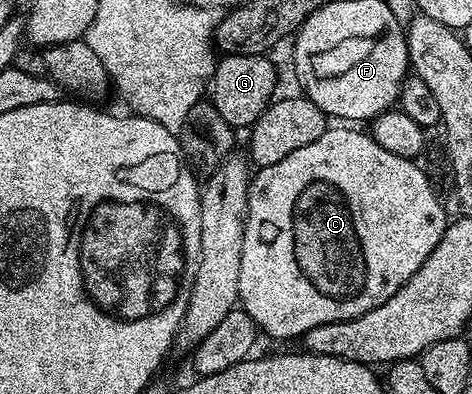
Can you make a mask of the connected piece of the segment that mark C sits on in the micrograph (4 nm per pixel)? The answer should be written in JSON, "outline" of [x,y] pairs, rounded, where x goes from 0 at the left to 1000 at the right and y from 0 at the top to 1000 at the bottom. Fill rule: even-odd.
{"outline":[[[729,315],[706,317],[682,335],[665,365],[648,365],[648,376],[631,376],[631,386],[614,386],[614,396],[606,396],[606,406],[589,406],[589,416],[553,421],[532,444],[525,467],[525,546],[517,561],[513,609],[513,680],[504,680],[506,774],[542,815],[544,830],[557,845],[561,838],[576,858],[627,863],[638,848],[657,843],[657,832],[674,832],[674,822],[731,817],[801,782],[826,761],[826,751],[835,751],[835,741],[843,741],[843,731],[852,731],[852,721],[860,721],[860,711],[869,711],[869,701],[877,701],[894,670],[903,670],[903,655],[919,640],[919,629],[928,629],[928,614],[945,589],[953,546],[941,536],[913,457],[881,424],[883,414],[871,401],[818,386],[818,376],[794,360],[786,338],[771,332],[769,340],[763,330],[769,327],[739,325]]]}

